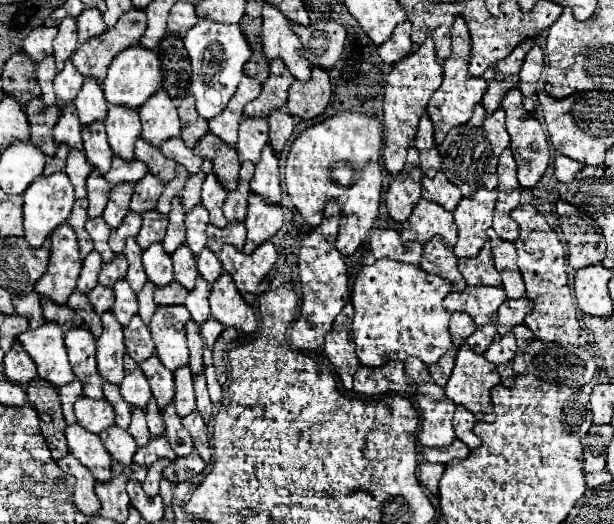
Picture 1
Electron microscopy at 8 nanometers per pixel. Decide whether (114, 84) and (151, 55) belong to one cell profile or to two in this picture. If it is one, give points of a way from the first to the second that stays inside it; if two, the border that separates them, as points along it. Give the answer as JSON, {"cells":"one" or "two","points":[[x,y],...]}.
{"cells":"one","points":[[117,84]]}

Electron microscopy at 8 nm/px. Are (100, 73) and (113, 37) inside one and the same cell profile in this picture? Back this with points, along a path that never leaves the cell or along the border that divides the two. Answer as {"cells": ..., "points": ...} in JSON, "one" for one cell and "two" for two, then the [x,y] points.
{"cells":"one","points":[[103,55]]}

